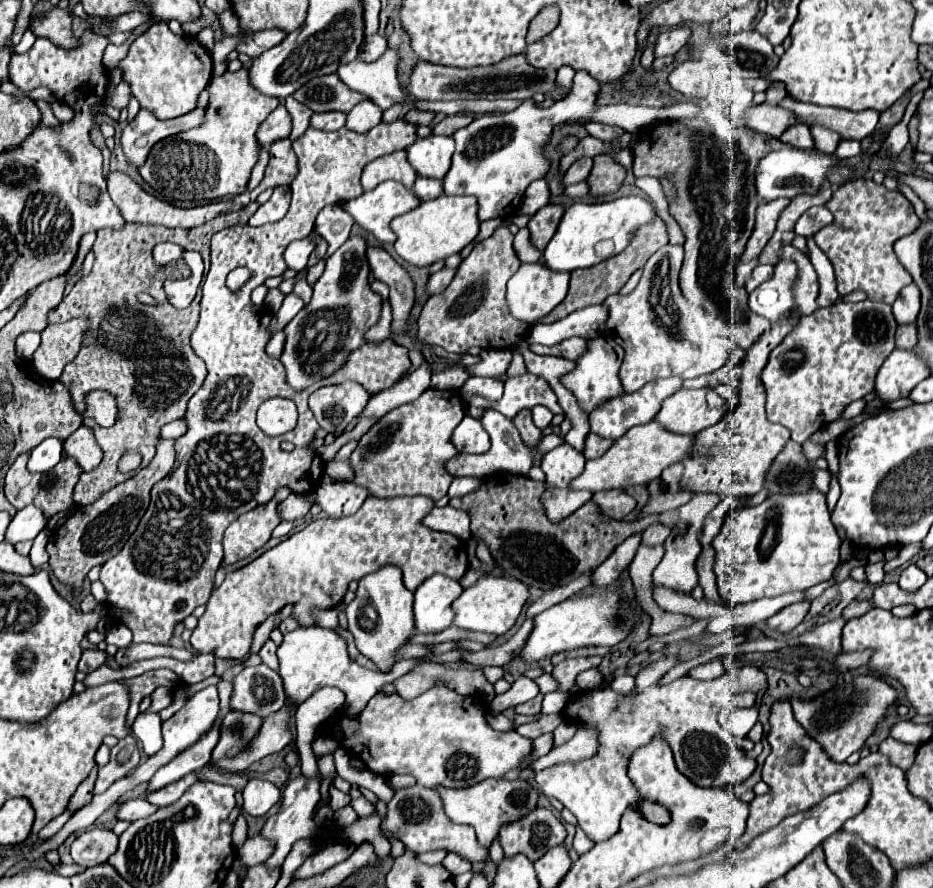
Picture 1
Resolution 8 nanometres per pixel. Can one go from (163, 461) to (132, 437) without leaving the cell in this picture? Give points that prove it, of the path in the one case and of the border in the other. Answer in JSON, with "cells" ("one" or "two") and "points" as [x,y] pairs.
{"cells":"two","points":[[124,481],[131,479],[137,471],[145,469],[149,465],[156,455],[162,435],[161,429],[166,424],[171,423],[171,421],[176,421]]}

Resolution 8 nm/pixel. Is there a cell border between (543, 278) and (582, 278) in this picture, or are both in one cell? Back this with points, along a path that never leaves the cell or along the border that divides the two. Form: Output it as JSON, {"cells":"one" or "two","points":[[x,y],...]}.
{"cells":"two","points":[[536,324],[538,320],[546,317],[557,305],[560,305],[567,296],[570,281],[569,273]]}

